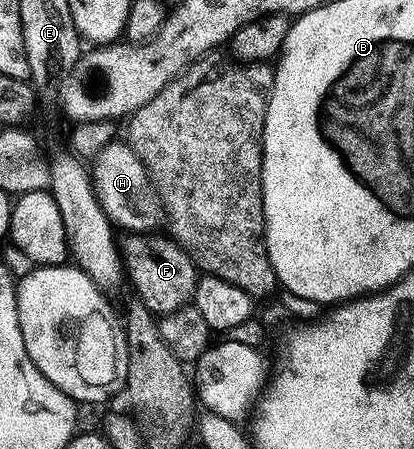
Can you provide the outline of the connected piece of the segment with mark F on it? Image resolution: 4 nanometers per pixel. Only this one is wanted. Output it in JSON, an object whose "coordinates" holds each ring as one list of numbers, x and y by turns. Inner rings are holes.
{"coordinates":[[129,233,122,242,122,257,124,268,130,286,136,289,135,297,151,314,163,316,177,313,179,309,189,305,196,296,198,271,192,263,192,258,179,242,171,237,159,238,159,233,147,234]]}

